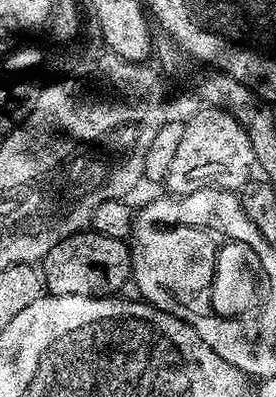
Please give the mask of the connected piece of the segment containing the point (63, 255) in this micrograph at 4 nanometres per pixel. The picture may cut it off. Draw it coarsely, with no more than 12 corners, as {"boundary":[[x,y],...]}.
{"boundary":[[83,230],[41,261],[52,296],[113,297],[132,280],[126,240]]}

